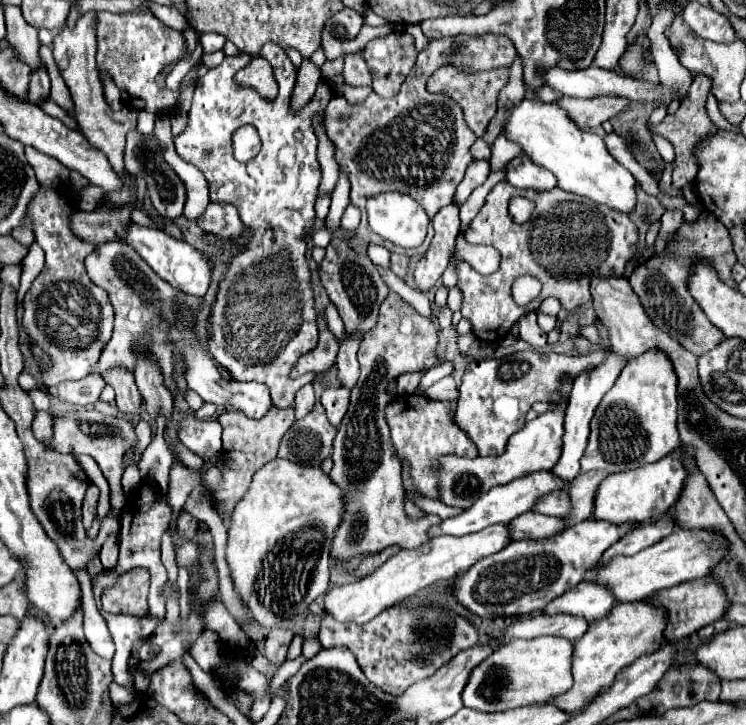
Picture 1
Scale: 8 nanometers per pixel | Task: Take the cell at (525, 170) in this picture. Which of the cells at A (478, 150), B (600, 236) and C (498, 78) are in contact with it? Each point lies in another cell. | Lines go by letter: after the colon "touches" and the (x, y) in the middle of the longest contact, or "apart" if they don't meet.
A: apart
B: touches (529, 188)
C: apart

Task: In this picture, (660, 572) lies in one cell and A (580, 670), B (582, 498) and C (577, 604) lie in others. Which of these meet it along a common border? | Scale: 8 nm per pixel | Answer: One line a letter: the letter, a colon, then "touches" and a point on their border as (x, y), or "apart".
A: touches (632, 601)
B: apart
C: touches (608, 586)

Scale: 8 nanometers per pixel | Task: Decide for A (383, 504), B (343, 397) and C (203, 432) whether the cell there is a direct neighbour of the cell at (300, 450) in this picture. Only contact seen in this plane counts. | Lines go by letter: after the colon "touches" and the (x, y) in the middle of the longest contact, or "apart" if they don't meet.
A: touches (332, 441)
B: touches (325, 414)
C: apart

